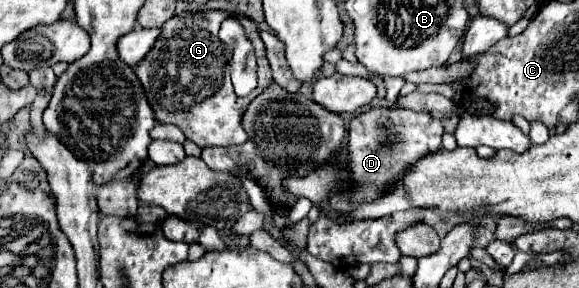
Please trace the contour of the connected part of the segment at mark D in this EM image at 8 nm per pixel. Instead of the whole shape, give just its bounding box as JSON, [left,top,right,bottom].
[347,108,443,202]

